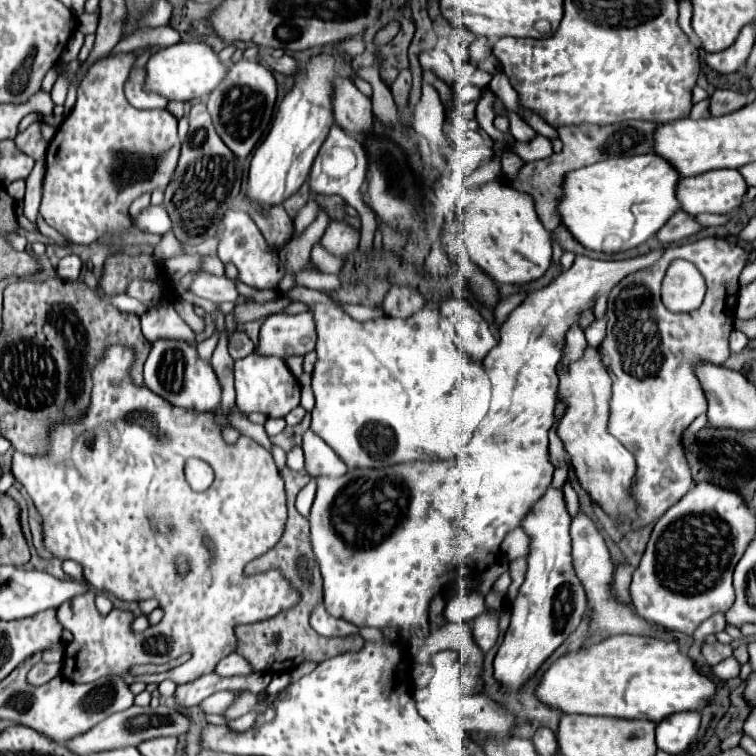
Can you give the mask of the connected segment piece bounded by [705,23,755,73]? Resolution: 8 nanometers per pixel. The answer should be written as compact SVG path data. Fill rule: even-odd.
M749 23L741 29L741 33L737 35L731 47L719 53L705 53L705 61L711 69L719 73L733 73L747 61L753 43L755 43L755 27L753 23Z

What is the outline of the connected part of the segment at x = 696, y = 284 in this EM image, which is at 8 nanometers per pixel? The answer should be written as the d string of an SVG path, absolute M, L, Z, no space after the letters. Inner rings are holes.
M673 261L665 273L661 299L669 311L687 313L695 311L703 303L705 281L699 275L697 267L689 261Z

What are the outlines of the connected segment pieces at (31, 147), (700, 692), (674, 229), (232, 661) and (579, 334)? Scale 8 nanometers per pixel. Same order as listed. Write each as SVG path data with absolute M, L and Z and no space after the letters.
M37 122L32 123L26 130L19 132L14 141L21 151L33 157L35 161L45 160L49 142L42 137L40 125Z
M611 635L599 643L565 653L541 675L535 697L561 713L609 715L661 721L673 711L691 711L711 701L715 683L679 653L675 641L639 635Z
M675 211L671 219L657 231L655 239L659 239L661 243L677 243L691 235L697 235L699 231L701 231L701 225L695 223L691 215L687 215L685 211Z
M239 653L227 655L215 669L217 675L221 677L233 677L233 675L251 675L253 669L249 663L245 663L245 659Z
M573 325L573 327L571 327L571 331L567 333L565 355L563 355L561 365L565 365L565 369L567 369L567 367L569 367L569 363L575 363L575 361L583 355L585 347L587 347L587 341L585 341L583 331L581 331L577 325Z

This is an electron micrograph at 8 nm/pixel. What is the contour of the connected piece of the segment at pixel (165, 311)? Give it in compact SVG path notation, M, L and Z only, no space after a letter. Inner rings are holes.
M161 303L141 315L141 329L149 341L171 339L195 345L195 333L185 325L185 321L177 315L173 305Z

